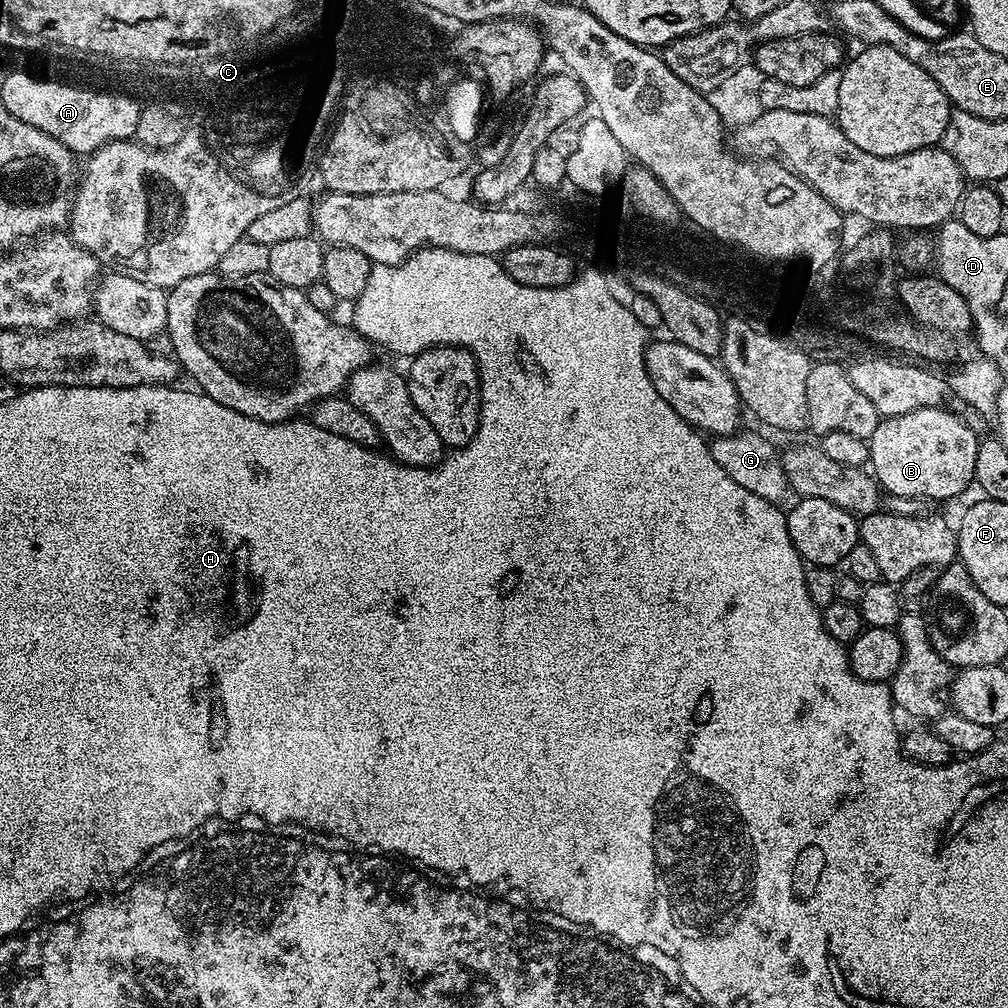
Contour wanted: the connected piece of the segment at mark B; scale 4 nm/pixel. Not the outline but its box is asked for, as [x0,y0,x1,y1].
[870,408,980,501]

